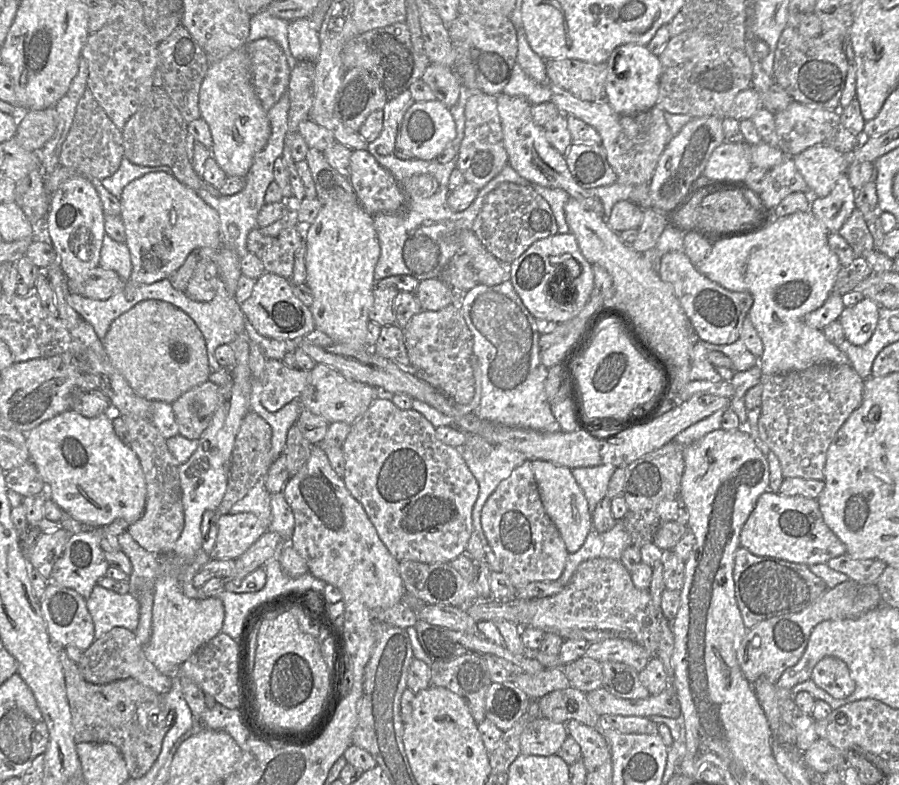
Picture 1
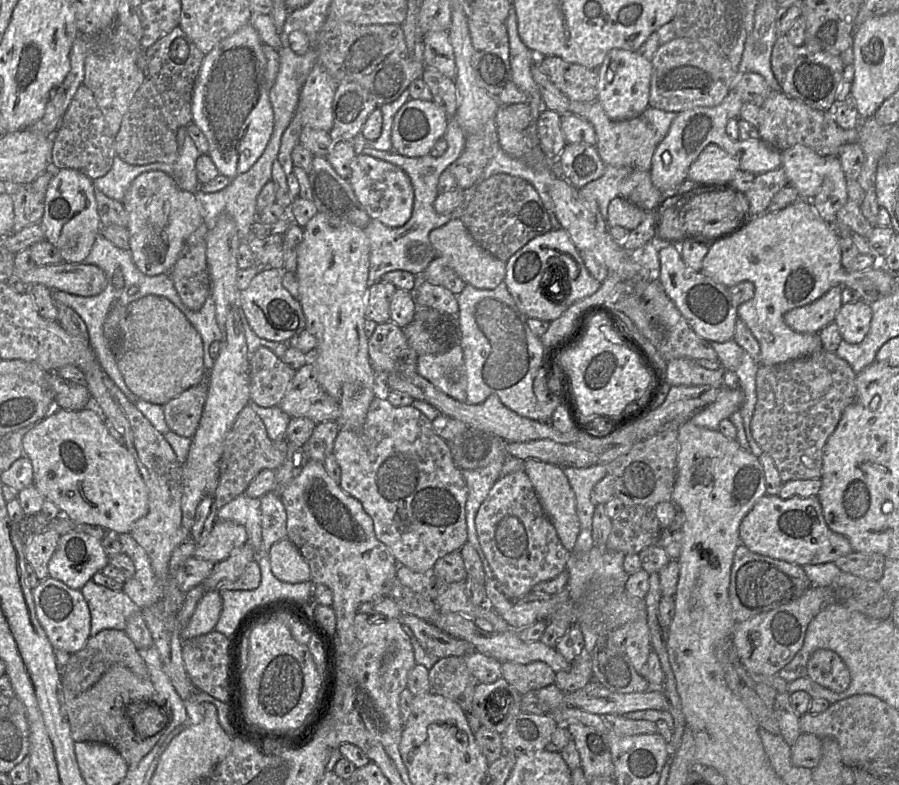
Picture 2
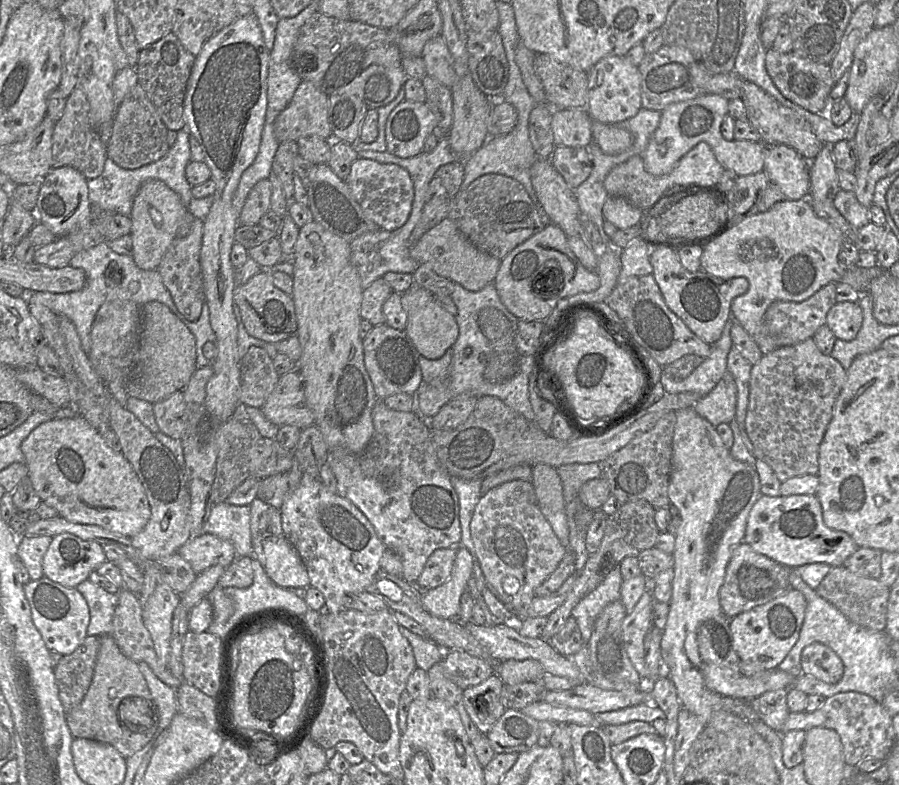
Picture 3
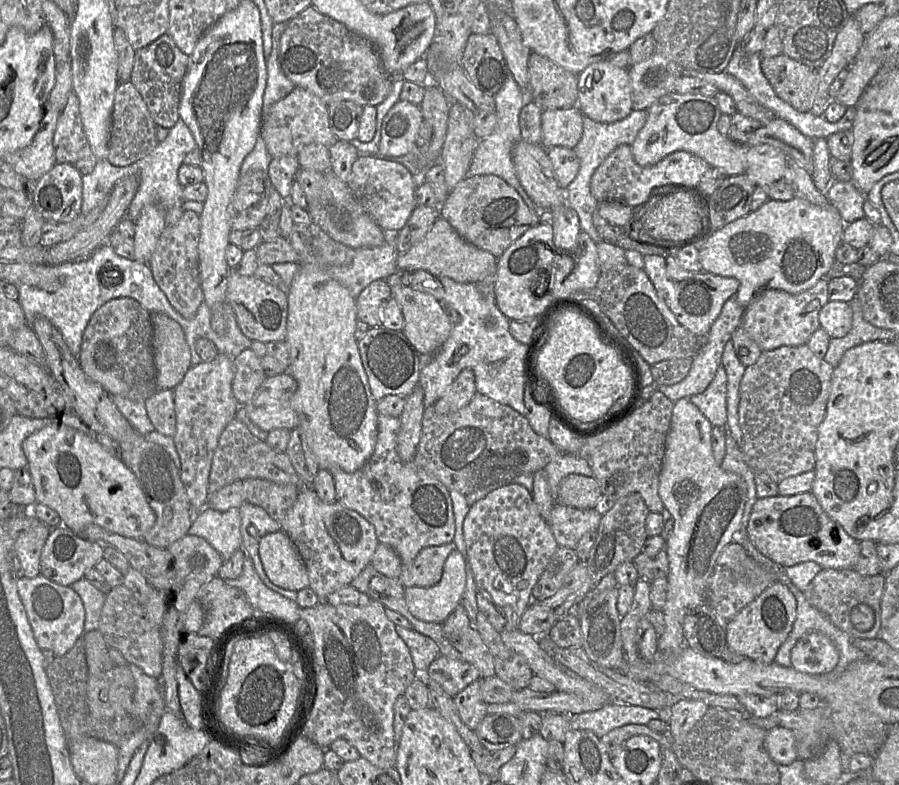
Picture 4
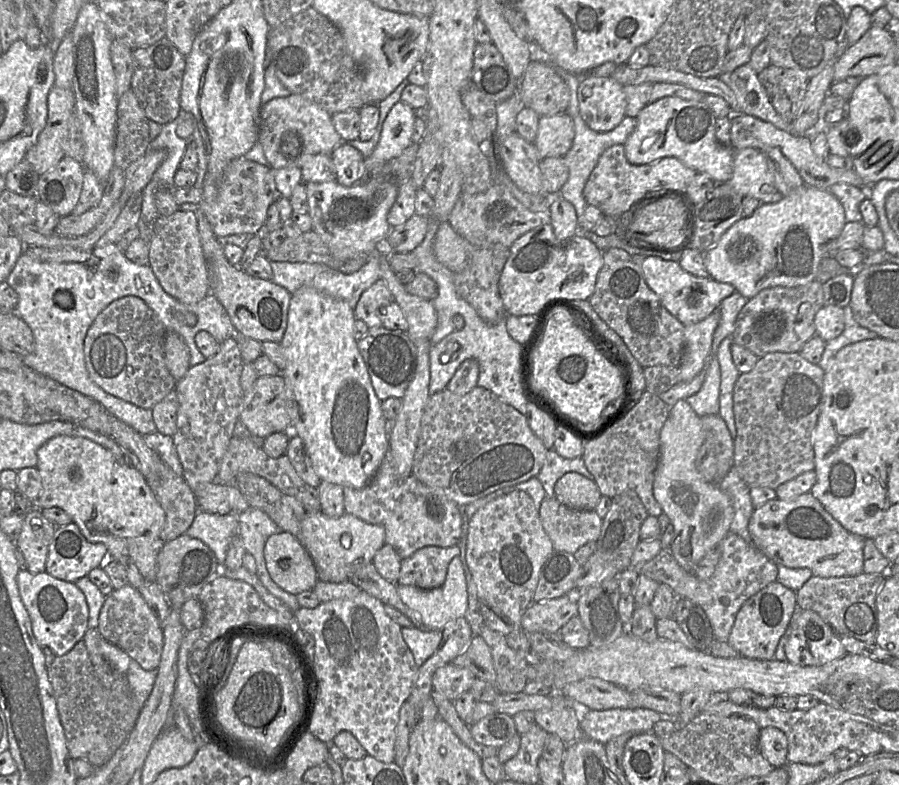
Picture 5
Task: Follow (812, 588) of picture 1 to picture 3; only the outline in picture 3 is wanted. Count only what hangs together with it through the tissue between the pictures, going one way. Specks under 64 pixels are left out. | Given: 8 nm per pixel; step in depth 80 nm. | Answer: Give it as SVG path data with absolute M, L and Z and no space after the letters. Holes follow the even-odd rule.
M741 542L732 550L724 582L719 590L723 614L732 618L783 595L792 588L789 583L790 571L790 568L755 552L748 544Z

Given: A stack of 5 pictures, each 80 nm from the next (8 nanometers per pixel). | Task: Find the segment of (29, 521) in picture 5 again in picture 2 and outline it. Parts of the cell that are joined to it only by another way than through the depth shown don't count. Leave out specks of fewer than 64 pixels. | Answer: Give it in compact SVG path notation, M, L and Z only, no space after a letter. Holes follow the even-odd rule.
M46 530L31 537L24 545L25 559L40 581L49 577L48 563L57 548L59 539L60 534L55 530Z

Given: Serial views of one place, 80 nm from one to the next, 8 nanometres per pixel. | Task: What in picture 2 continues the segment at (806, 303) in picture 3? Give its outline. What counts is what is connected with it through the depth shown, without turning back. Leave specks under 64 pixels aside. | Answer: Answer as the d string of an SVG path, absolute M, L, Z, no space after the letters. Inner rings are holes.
M842 286L831 287L815 301L785 313L785 323L794 331L818 333L823 327L833 322L842 306Z

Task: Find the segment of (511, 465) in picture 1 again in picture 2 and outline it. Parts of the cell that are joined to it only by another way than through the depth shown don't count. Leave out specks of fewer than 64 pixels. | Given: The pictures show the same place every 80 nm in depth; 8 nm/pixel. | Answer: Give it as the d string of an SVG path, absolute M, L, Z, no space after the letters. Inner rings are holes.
M496 460L482 468L462 470L462 475L468 488L468 496L465 504L467 542L476 549L481 558L485 572L485 583L488 581L488 578L494 578L494 576L477 537L475 516L490 489L501 477L503 463L504 460Z

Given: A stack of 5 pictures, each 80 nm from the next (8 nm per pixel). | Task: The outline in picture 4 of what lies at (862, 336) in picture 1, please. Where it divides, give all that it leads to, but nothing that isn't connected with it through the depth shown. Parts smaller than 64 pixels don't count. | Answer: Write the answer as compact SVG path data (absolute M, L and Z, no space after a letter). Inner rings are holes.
M829 301L819 314L820 327L831 339L845 337L851 330L853 311L845 301Z

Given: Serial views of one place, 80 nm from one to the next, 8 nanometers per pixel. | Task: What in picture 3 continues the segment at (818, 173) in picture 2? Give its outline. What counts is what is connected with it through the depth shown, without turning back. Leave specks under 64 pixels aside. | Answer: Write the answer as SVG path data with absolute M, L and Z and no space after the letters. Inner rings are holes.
M775 144L765 148L764 172L787 200L808 198L811 192L809 164L792 147Z

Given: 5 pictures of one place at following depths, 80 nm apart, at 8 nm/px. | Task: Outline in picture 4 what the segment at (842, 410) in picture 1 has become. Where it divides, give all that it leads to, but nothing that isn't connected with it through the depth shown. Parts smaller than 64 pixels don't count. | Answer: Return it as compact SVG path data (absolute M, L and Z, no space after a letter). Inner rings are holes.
M807 344L763 351L756 363L746 368L740 383L738 413L743 438L741 451L753 471L762 471L779 484L791 476L815 470L819 426L826 415L833 372L834 367L817 357Z

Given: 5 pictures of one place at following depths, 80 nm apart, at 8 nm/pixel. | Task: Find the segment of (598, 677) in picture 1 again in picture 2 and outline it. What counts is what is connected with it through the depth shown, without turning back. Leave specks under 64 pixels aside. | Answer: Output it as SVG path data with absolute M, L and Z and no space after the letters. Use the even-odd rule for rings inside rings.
M584 648L566 671L556 673L554 684L564 693L577 691L593 680L590 653Z

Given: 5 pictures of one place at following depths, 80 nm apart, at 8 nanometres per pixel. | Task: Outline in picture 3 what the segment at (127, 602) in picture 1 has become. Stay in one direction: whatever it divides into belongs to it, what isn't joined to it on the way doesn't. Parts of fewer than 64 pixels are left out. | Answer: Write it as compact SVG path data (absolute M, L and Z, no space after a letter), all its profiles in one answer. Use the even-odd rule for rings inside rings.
M86 579L76 589L85 598L90 614L87 627L88 636L109 635L112 630L112 618L118 602L117 594L112 594Z

